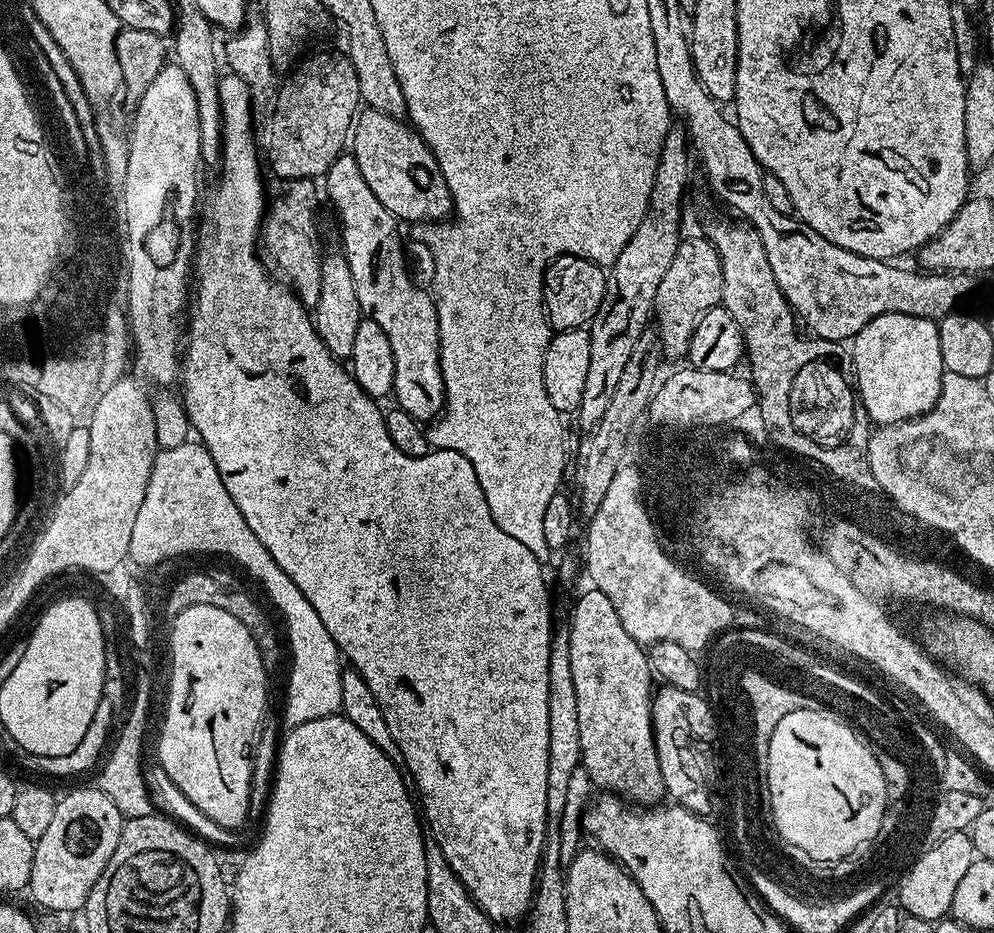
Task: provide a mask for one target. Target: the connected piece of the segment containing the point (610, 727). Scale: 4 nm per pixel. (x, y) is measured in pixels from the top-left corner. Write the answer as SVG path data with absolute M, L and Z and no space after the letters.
M589 587L587 591L577 598L576 605L572 608L572 620L570 619L570 671L574 674L574 691L578 694L578 730L582 733L582 768L585 773L588 771L589 778L598 787L604 788L600 790L605 793L615 794L636 806L656 806L665 799L666 795L658 754L655 753L655 738L652 733L651 708L654 673L648 664L648 653L637 640L630 638L630 634L626 634L622 621L618 619L618 614L614 611L613 604L610 603L610 598L606 598L606 594L602 594L594 587Z

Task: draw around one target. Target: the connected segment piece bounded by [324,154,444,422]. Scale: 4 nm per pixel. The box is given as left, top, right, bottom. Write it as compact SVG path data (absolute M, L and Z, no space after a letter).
M340 154L328 168L324 184L328 187L328 196L336 207L336 216L340 219L340 244L344 247L344 260L348 263L347 279L354 282L358 293L358 306L361 313L370 314L374 322L382 326L390 341L394 354L394 382L391 395L396 396L395 403L415 420L431 422L444 410L444 379L440 365L440 331L438 330L438 310L430 306L430 292L427 287L419 288L408 273L408 260L404 257L404 240L400 237L401 221L397 220L377 196L370 190L358 162L351 154Z

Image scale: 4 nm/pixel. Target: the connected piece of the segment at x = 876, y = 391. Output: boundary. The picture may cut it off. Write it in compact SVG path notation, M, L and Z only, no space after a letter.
M904 313L882 314L854 336L850 347L856 367L855 391L873 425L901 424L903 420L926 414L938 402L946 369L942 362L940 329L935 319L907 316Z

